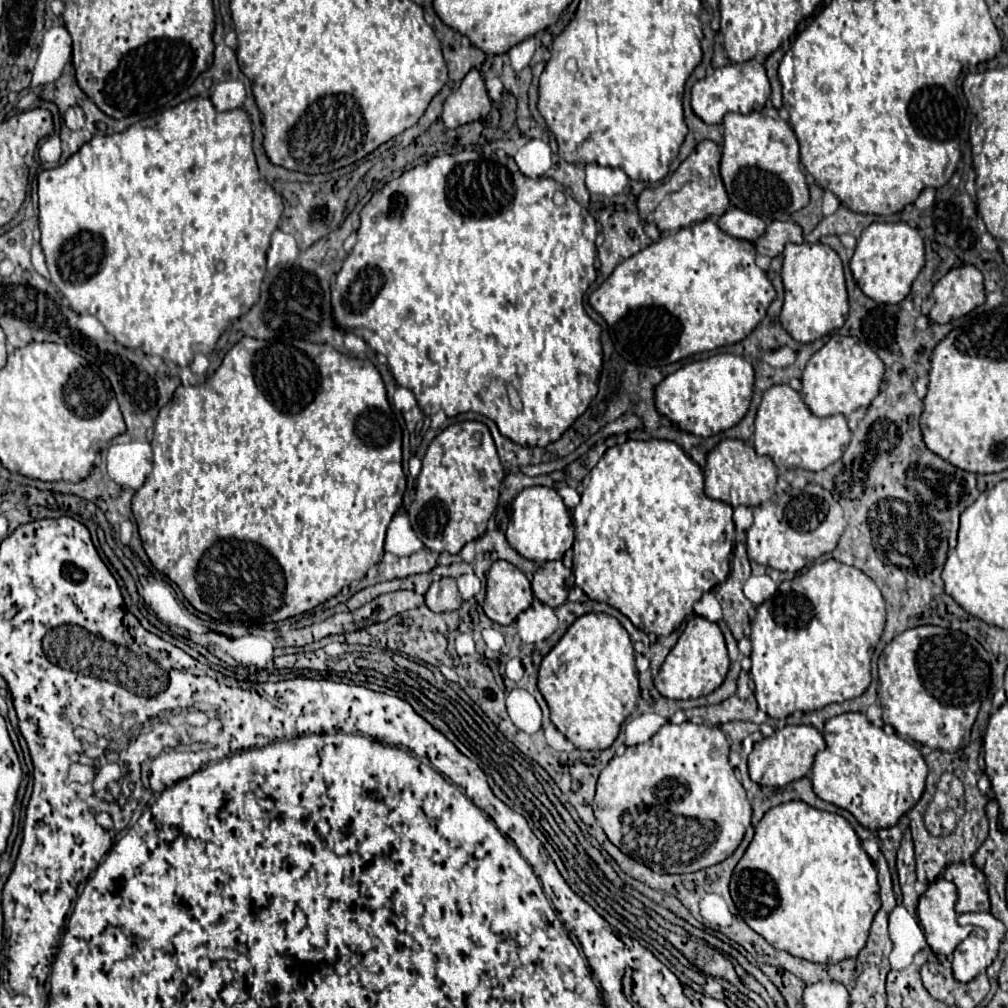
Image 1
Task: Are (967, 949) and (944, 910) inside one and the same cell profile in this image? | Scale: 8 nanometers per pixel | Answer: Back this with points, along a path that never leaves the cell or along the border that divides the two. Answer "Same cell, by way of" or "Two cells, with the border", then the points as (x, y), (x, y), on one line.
Two cells, with the border (949, 959), (958, 947), (958, 944), (965, 940), (971, 932), (969, 926), (963, 927), (957, 923), (957, 915)

